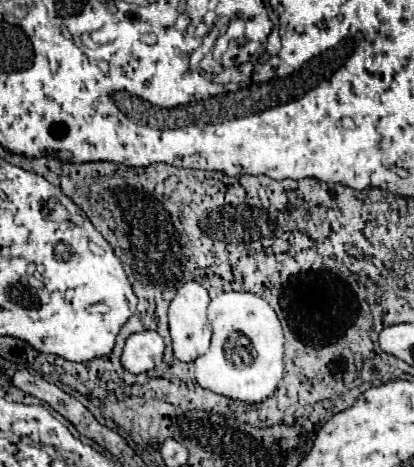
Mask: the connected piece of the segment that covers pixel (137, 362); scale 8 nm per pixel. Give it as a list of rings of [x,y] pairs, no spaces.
[[[136,332],[126,340],[122,366],[132,374],[152,370],[164,354],[164,340],[158,332]]]

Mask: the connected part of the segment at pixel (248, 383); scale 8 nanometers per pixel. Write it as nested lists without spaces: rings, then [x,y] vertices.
[[[240,290],[212,298],[208,320],[214,334],[210,350],[194,360],[198,384],[206,390],[242,402],[262,402],[272,396],[282,380],[284,356],[284,334],[274,308],[264,298]]]

